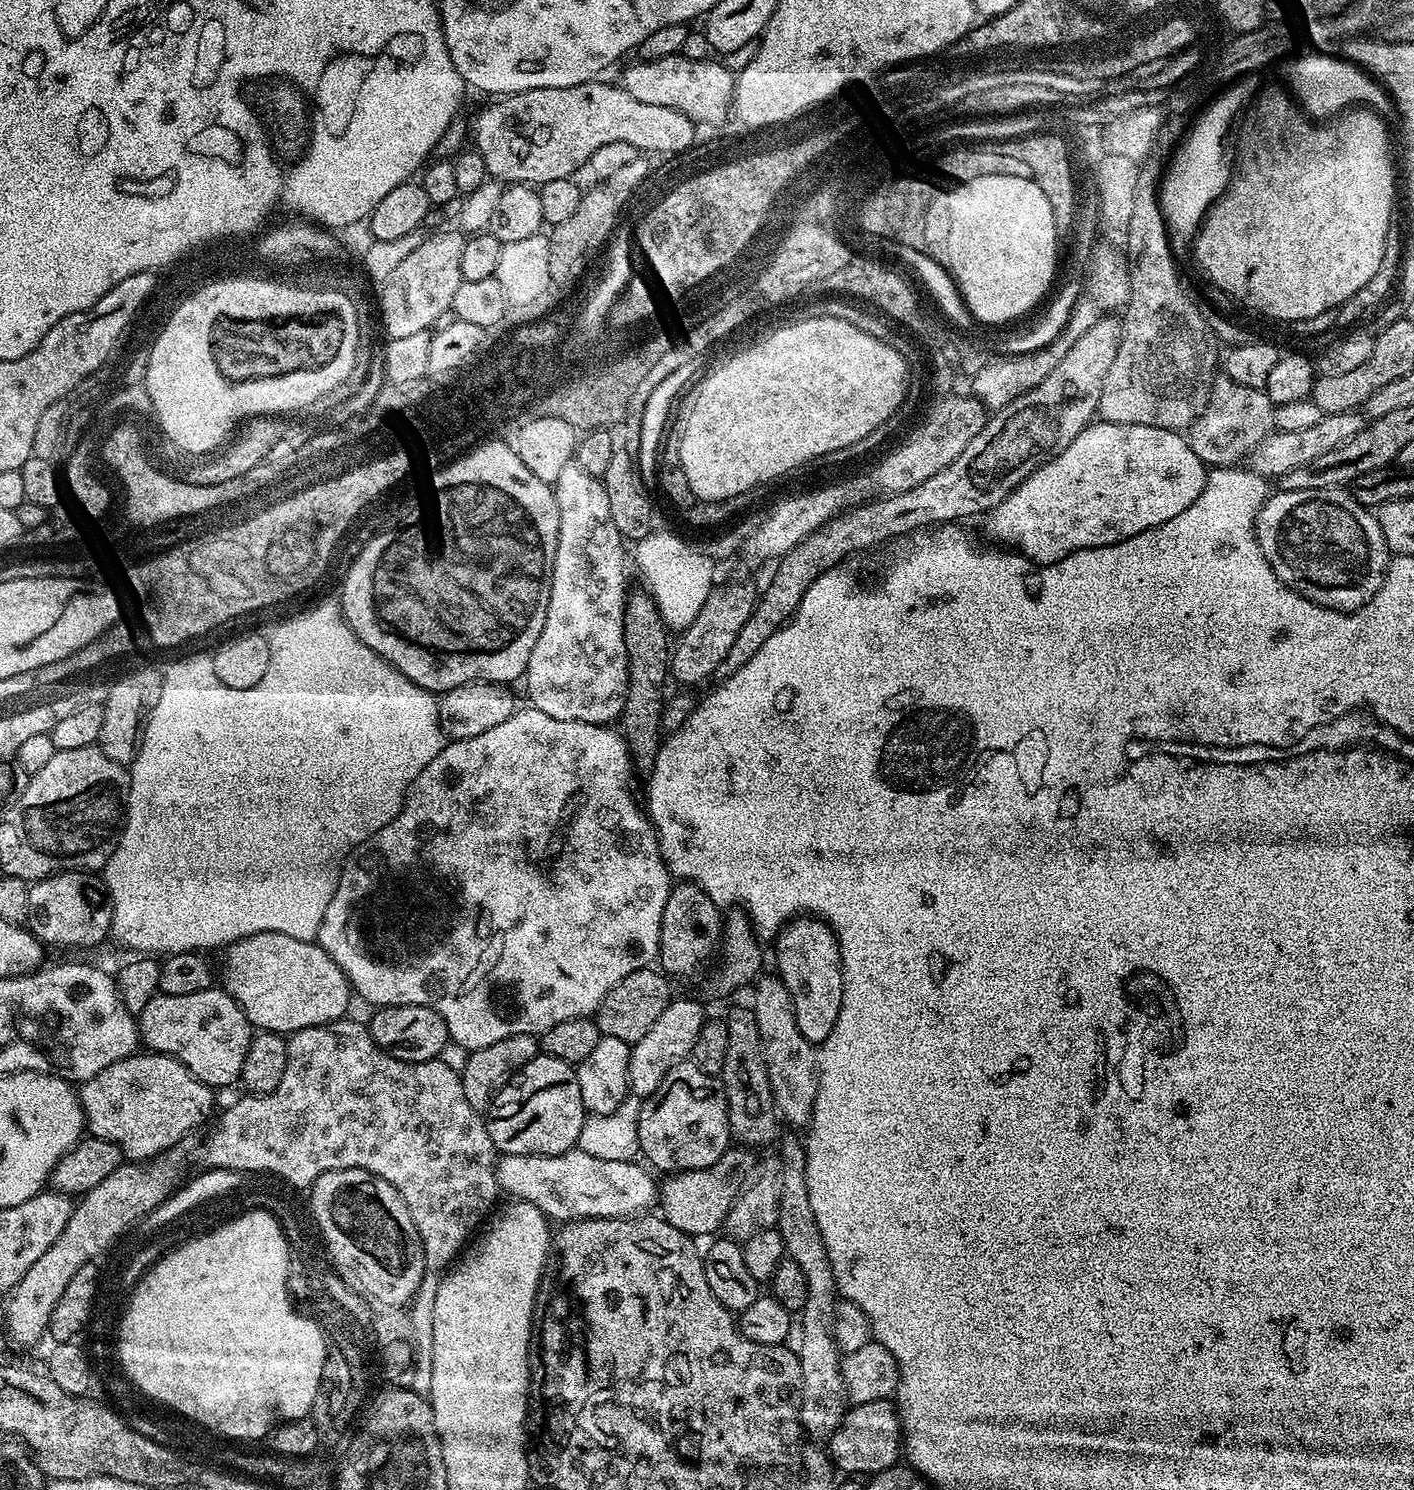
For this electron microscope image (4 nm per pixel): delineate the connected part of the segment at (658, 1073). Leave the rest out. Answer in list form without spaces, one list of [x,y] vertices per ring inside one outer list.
[[[674,998],[669,1002],[666,1010],[662,1010],[658,1022],[654,1022],[650,1030],[646,1030],[646,1038],[631,1045],[632,1053],[628,1071],[631,1095],[643,1098],[654,1094],[654,1090],[658,1090],[662,1078],[666,1078],[668,1071],[681,1060],[691,1057],[694,1042],[698,1042],[698,1034],[705,1023],[704,1008],[698,1001]]]

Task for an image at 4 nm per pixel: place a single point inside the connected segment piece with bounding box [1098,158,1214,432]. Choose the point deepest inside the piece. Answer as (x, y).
(1161, 377)

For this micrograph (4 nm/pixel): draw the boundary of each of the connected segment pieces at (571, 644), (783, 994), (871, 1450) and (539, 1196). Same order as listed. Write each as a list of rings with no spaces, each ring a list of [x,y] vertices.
[[[573,462],[563,468],[562,474],[558,474],[554,491],[558,502],[558,518],[560,519],[558,522],[558,546],[554,558],[546,622],[542,626],[542,634],[538,634],[538,642],[534,642],[534,650],[530,654],[530,662],[526,673],[528,696],[532,699],[529,701],[531,707],[542,710],[542,714],[546,714],[550,718],[558,718],[562,722],[586,722],[587,724],[608,726],[619,721],[628,688],[628,658],[623,640],[623,614],[626,599],[626,589],[624,590],[624,547],[626,547],[626,541],[614,526],[614,518],[610,518],[610,498],[606,498],[606,490],[601,477],[586,474],[586,470],[582,470]]]
[[[761,975],[755,981],[750,1007],[754,1018],[758,1018],[758,1035],[762,1037],[762,1054],[766,1058],[766,1070],[772,1087],[772,1097],[777,1113],[801,1130],[812,1122],[812,1107],[816,1101],[818,1071],[816,1072],[817,1049],[798,1030],[798,1018],[794,1018],[794,1002],[790,990],[780,980],[779,975]]]
[[[875,1400],[865,1404],[852,1404],[844,1413],[844,1423],[837,1428],[836,1433],[826,1441],[828,1456],[834,1461],[835,1467],[844,1474],[860,1474],[868,1472],[875,1474],[887,1468],[897,1467],[902,1456],[902,1429],[900,1426],[900,1413],[888,1400]]]
[[[579,1146],[571,1152],[550,1154],[549,1156],[513,1156],[501,1155],[496,1162],[496,1183],[501,1193],[509,1192],[512,1200],[525,1200],[534,1206],[545,1217],[556,1219],[556,1222],[569,1220],[618,1220],[632,1218],[657,1203],[658,1184],[652,1181],[653,1173],[647,1167],[639,1168],[639,1163],[623,1160],[610,1162],[606,1158],[594,1158],[594,1154],[586,1154]]]

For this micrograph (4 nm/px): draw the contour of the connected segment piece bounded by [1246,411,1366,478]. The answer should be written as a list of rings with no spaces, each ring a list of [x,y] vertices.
[[[1359,411],[1339,412],[1333,416],[1324,415],[1322,422],[1310,426],[1307,430],[1273,431],[1251,451],[1246,460],[1247,467],[1256,476],[1265,478],[1285,476],[1292,470],[1298,470],[1302,466],[1322,458],[1322,454],[1330,454],[1330,450],[1350,442],[1350,438],[1354,438],[1354,434],[1358,434],[1365,423],[1365,417]]]

